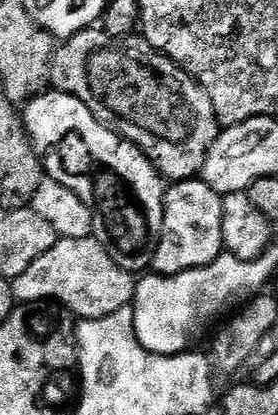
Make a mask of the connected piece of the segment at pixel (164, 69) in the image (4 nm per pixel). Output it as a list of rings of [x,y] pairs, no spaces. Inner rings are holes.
[[[98,27],[86,29],[59,46],[51,74],[53,86],[59,92],[74,95],[90,85],[92,89],[96,87],[96,91],[104,89],[110,105],[118,113],[174,141],[196,136],[198,127],[213,131],[218,122],[212,119],[215,107],[206,90],[197,87],[194,77],[184,72],[181,65],[140,37],[117,37]],[[74,41],[82,41],[82,49],[74,49]],[[84,81],[88,81],[88,85],[84,85]]]

